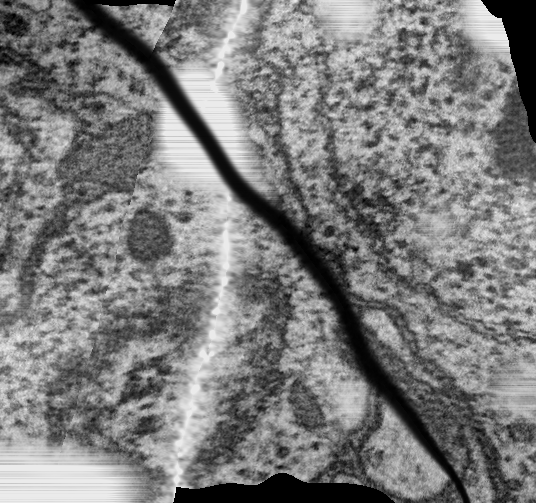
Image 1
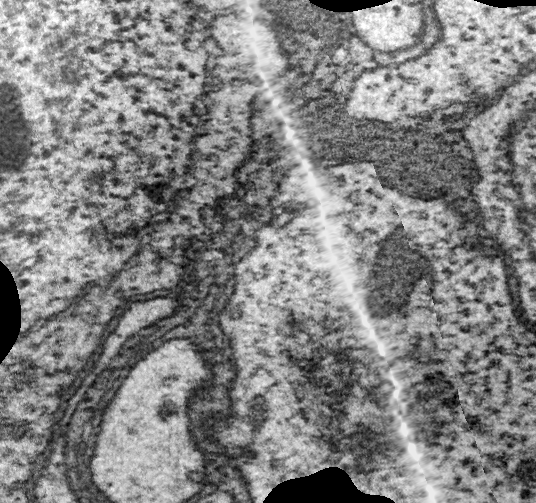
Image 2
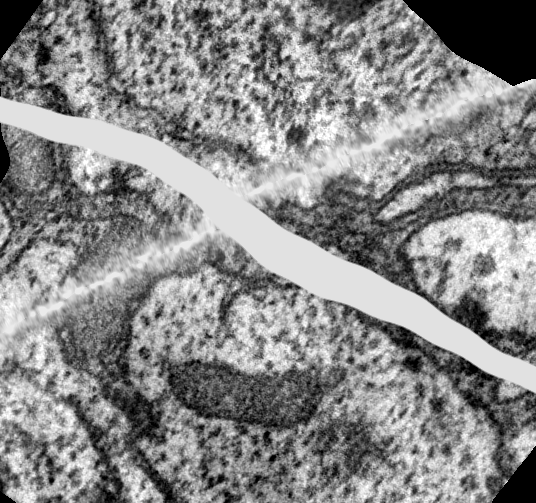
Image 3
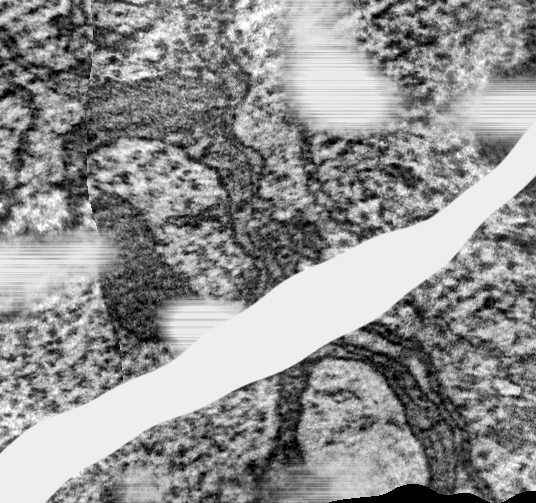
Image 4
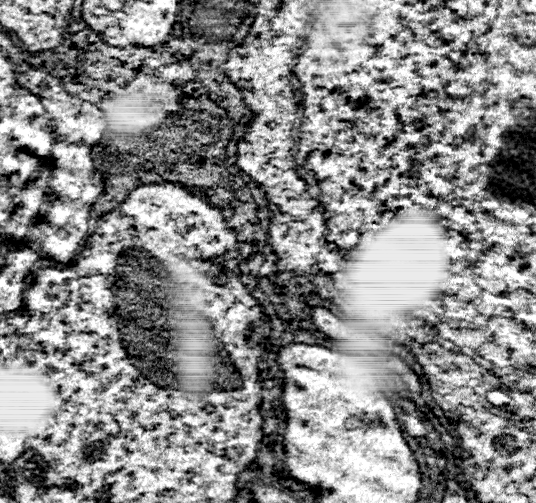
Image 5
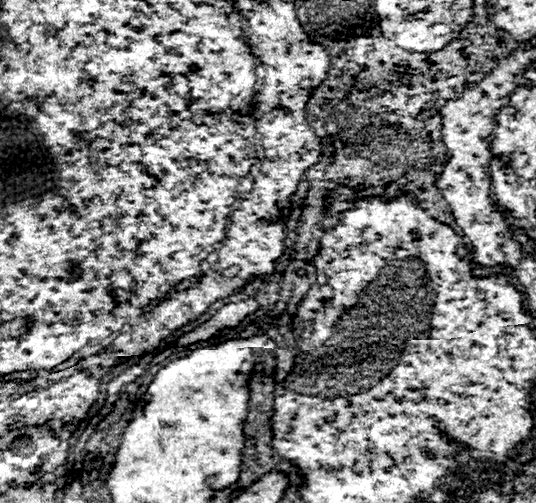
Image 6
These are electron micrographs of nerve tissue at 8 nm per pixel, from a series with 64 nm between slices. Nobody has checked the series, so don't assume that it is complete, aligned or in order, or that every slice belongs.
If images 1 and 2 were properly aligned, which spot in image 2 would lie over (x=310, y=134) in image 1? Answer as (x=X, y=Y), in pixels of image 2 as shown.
(x=212, y=129)

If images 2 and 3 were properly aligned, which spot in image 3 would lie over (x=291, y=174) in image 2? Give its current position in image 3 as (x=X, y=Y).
(x=205, y=258)

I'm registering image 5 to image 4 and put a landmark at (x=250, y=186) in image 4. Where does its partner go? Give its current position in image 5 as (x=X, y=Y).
(x=264, y=222)

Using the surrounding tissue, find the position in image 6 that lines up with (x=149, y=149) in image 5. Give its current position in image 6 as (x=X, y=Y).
(x=398, y=147)

